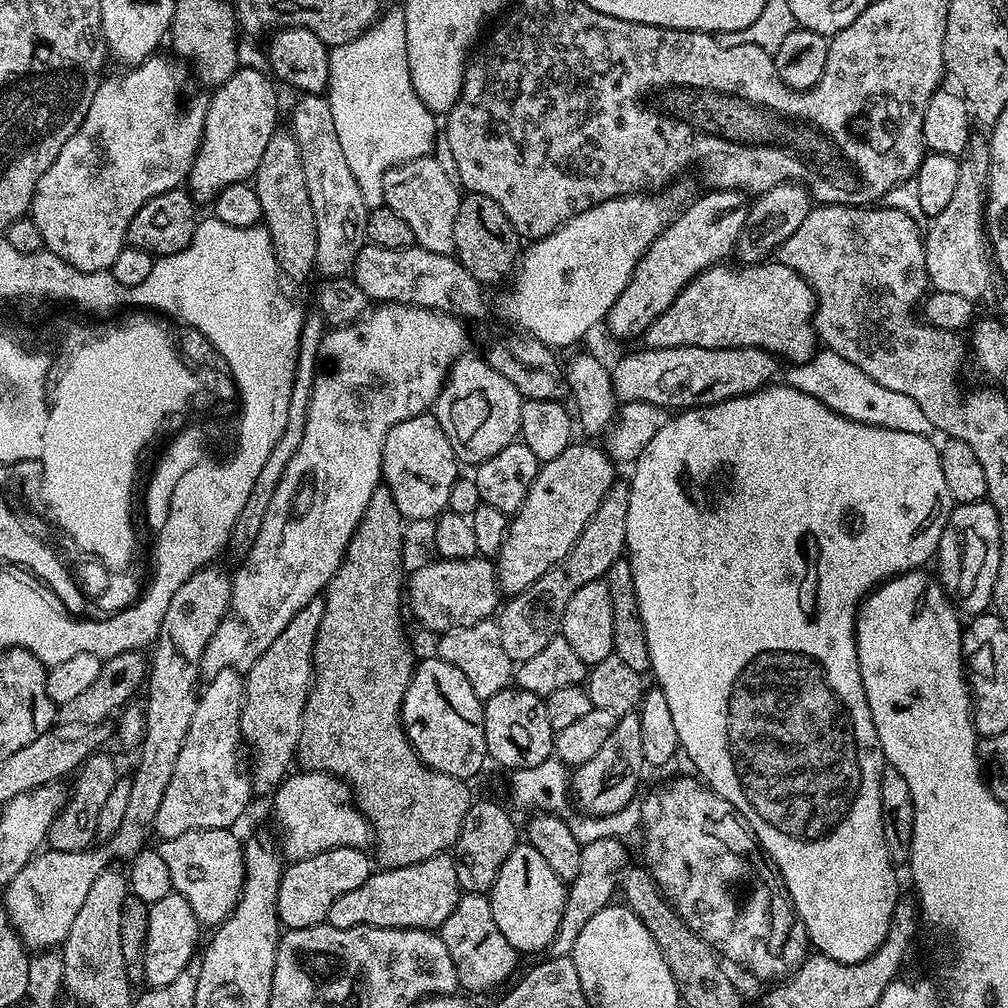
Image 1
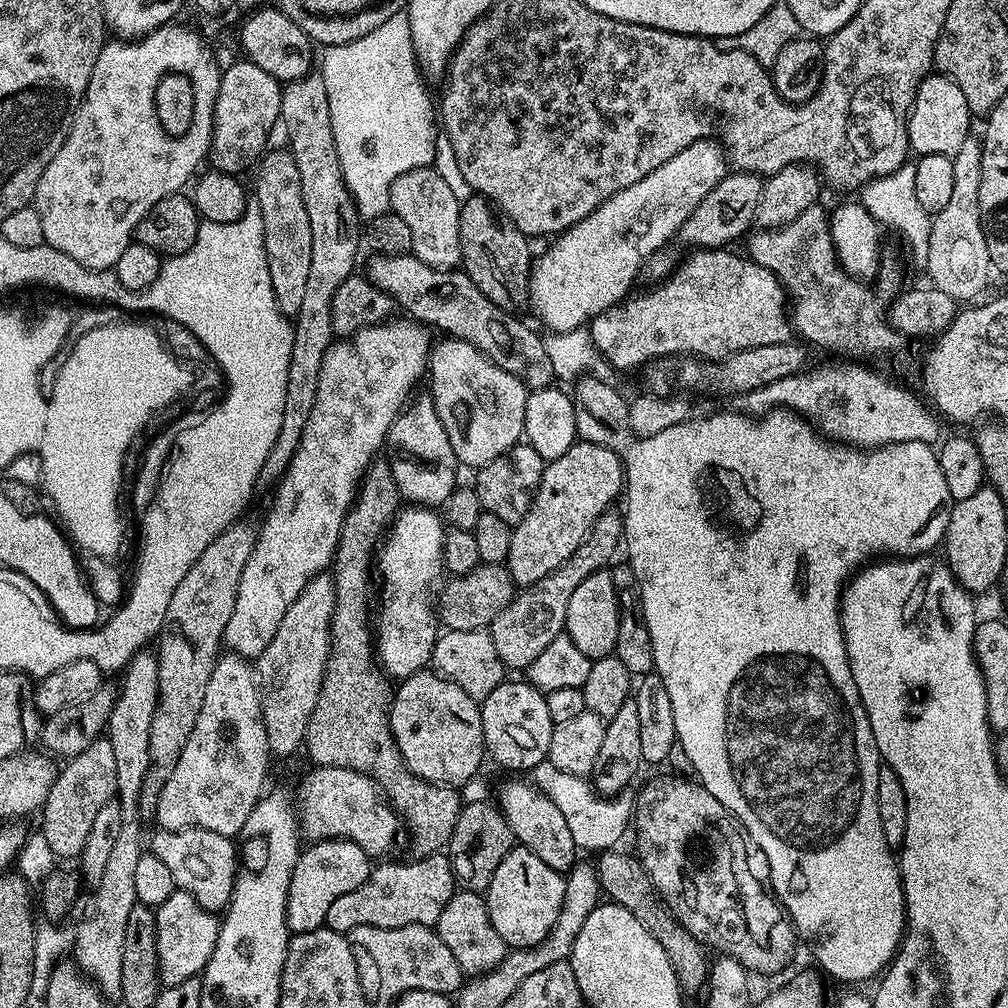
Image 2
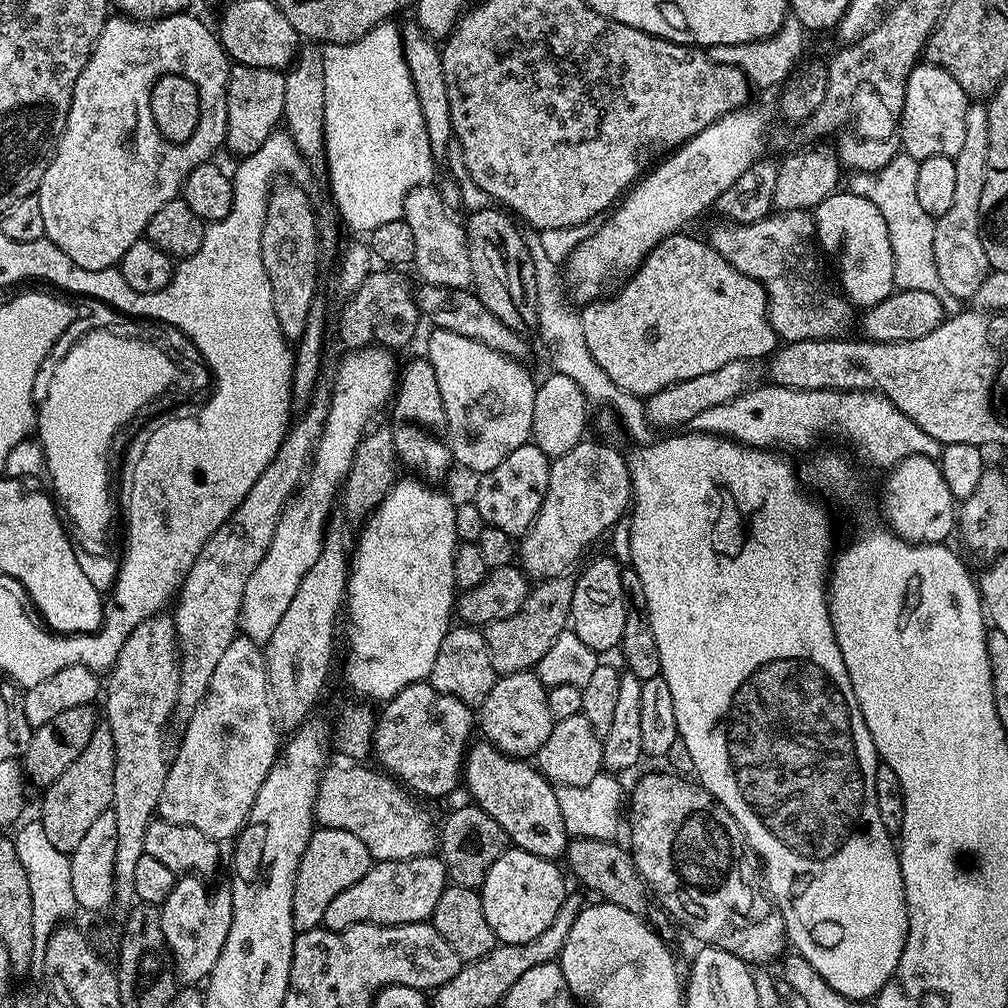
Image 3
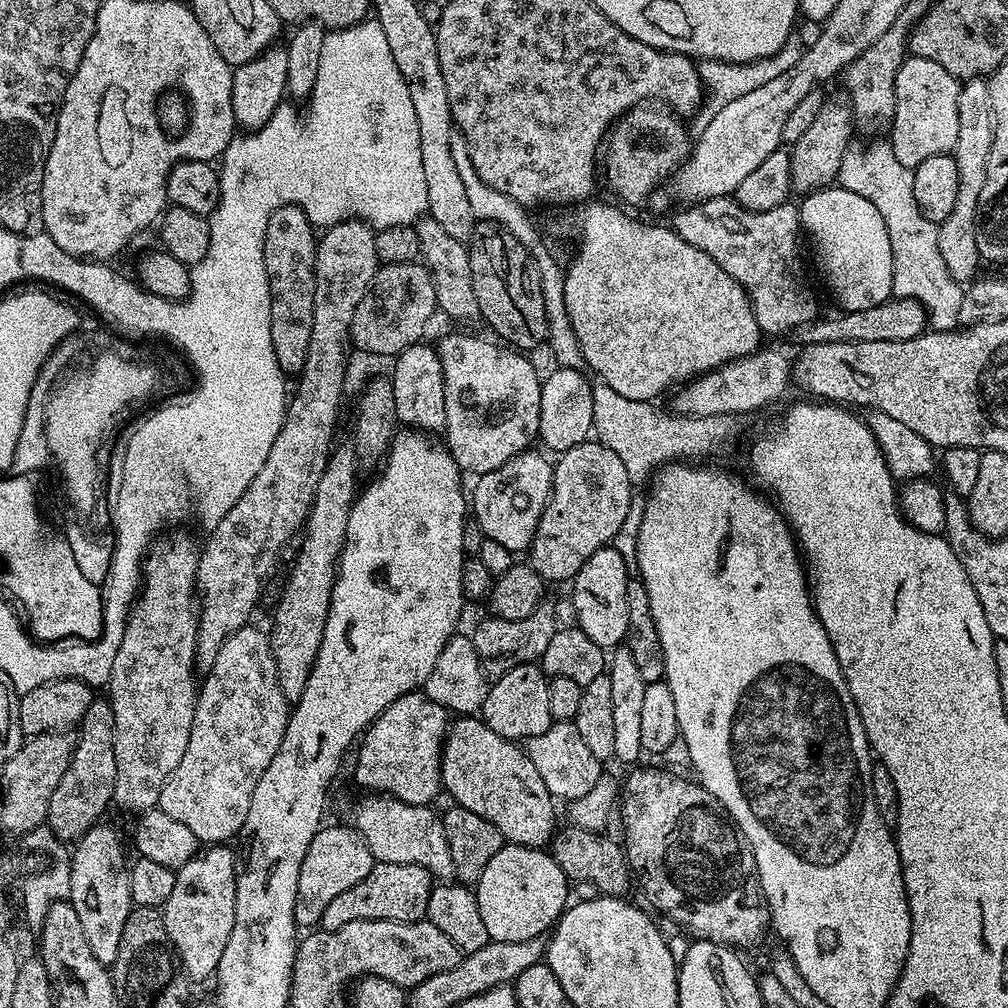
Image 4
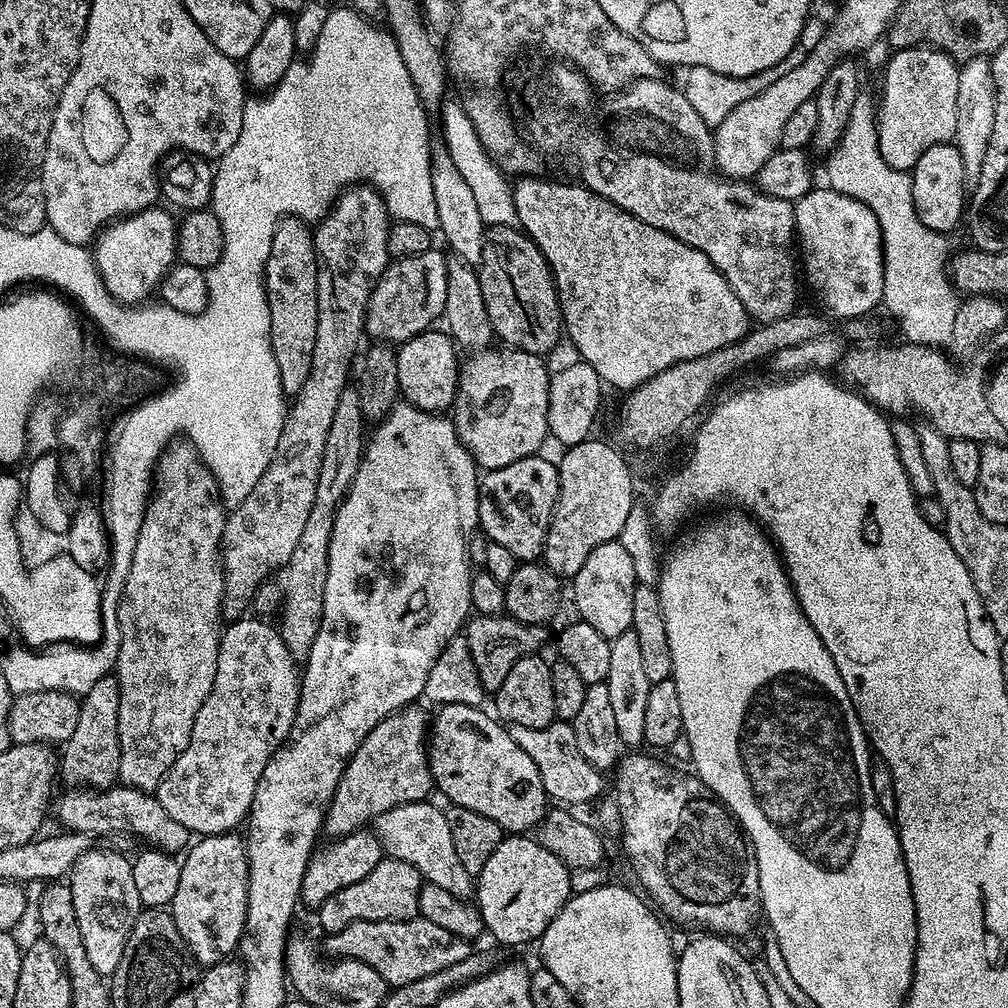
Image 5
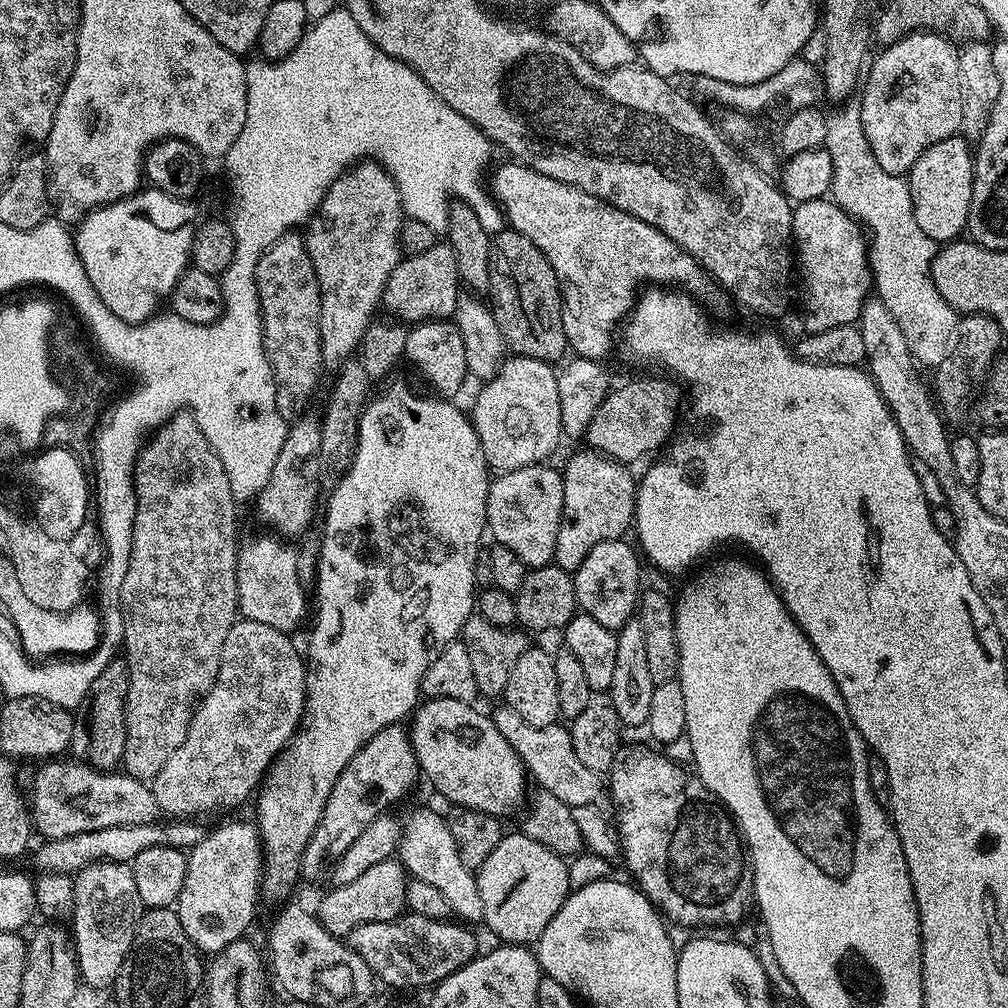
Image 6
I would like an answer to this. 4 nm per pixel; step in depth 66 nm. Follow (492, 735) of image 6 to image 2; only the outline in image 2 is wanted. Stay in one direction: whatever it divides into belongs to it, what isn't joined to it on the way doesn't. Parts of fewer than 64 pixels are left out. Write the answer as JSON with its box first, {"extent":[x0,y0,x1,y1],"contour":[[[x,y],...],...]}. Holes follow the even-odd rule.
{"extent":[498,778,578,874],"contour":[[[512,778],[509,784],[500,788],[498,807],[506,822],[510,822],[513,841],[519,847],[530,850],[530,854],[538,854],[538,858],[542,858],[546,866],[561,874],[567,873],[568,869],[577,863],[578,849],[564,815],[535,784],[524,778]]]}

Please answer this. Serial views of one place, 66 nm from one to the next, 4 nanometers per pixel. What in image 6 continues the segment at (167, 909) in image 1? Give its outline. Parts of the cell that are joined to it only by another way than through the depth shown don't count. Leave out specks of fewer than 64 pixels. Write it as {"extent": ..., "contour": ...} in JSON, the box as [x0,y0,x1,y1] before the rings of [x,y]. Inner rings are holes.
{"extent":[174,820,264,954],"contour":[[[244,820],[220,824],[205,834],[187,857],[186,882],[182,882],[182,894],[174,907],[193,946],[201,953],[215,954],[241,939],[256,916],[256,896],[258,900],[264,874],[260,829]]]}

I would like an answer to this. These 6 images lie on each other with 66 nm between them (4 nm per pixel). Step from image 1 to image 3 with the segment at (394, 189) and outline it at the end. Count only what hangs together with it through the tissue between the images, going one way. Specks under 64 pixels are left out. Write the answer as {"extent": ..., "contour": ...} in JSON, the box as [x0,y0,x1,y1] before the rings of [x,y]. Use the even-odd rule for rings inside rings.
{"extent":[402,183,472,290],"contour":[[[431,183],[419,184],[406,194],[402,219],[414,234],[414,264],[420,267],[421,281],[424,284],[437,284],[440,288],[468,290],[472,288],[468,239],[464,233],[464,224],[451,215],[455,216],[440,197],[439,187]]]}

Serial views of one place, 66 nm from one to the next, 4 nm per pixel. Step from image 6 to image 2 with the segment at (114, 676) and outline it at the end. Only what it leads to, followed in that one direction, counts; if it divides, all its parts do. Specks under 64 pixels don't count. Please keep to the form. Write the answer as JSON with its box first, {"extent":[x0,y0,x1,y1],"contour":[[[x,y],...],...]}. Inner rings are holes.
{"extent":[38,738,116,860],"contour":[[[101,738],[90,742],[82,754],[71,757],[68,764],[59,769],[56,774],[56,781],[44,803],[42,817],[44,821],[38,825],[38,831],[45,836],[47,845],[53,850],[56,858],[68,860],[79,858],[82,854],[82,846],[86,846],[86,838],[90,834],[91,828],[94,827],[94,818],[102,811],[102,806],[110,802],[116,796],[116,771],[114,770],[114,746],[106,738]]]}

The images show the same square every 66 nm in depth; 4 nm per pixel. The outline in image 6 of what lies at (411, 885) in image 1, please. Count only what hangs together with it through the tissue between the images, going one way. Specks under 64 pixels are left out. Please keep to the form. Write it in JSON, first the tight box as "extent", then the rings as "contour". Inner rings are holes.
{"extent":[318,858,410,938],"contour":[[[393,858],[370,866],[354,882],[329,887],[329,892],[320,900],[318,915],[322,926],[331,936],[346,938],[355,928],[370,922],[397,920],[406,908],[406,890],[410,877],[399,859]]]}

